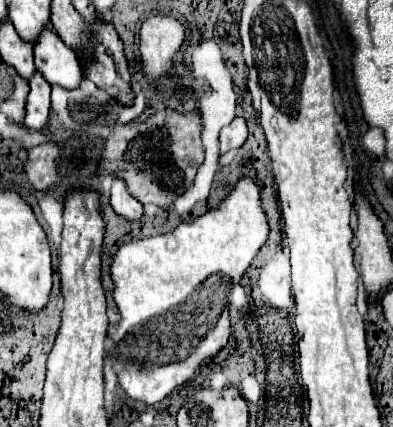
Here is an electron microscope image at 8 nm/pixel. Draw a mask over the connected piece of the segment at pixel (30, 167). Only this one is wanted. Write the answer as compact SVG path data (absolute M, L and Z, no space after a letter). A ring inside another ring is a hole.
M43 143L29 149L27 159L23 161L23 167L27 171L27 177L33 189L45 191L57 183L59 173L57 173L55 159L59 157L59 153L61 149L55 143Z

